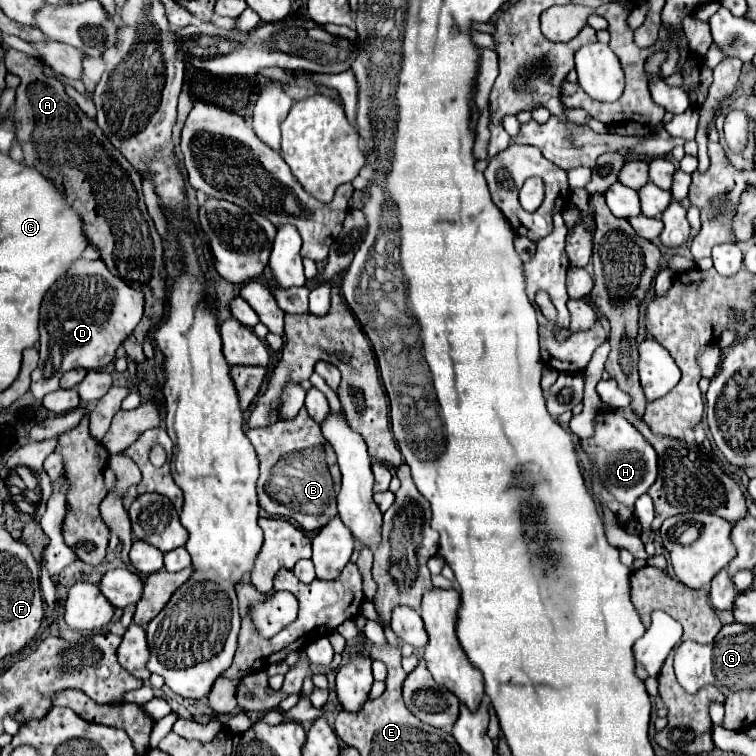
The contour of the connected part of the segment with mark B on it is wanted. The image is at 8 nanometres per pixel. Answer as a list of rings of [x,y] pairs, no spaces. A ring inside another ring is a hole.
[[[306,408],[298,412],[296,418],[286,422],[276,422],[272,426],[260,428],[260,430],[248,430],[246,436],[250,438],[258,460],[260,460],[260,478],[258,478],[258,500],[260,506],[270,516],[284,516],[294,518],[296,514],[306,514],[316,518],[316,530],[322,528],[332,516],[336,516],[336,488],[340,486],[340,472],[336,466],[336,454],[328,442],[324,442],[324,436],[320,434],[320,426],[308,416]]]

